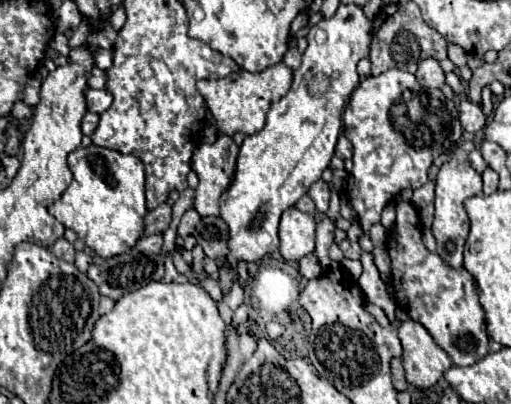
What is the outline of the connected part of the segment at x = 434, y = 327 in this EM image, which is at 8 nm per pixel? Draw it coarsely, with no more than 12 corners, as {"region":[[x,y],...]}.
{"region":[[412,202],[386,242],[394,298],[456,366],[488,354],[466,268],[422,242]]}

